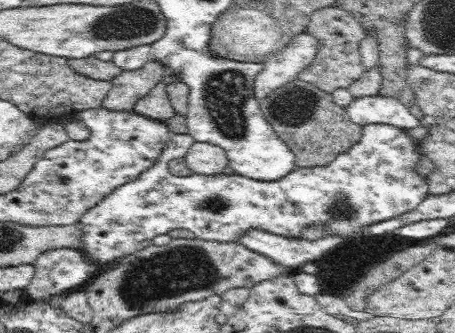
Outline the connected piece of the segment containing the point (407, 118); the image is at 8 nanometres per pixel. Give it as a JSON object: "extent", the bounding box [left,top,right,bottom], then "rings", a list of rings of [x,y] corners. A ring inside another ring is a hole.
{"extent":[344,94,419,129],"rings":[[[379,94],[354,97],[344,110],[358,127],[364,124],[390,124],[397,128],[415,129],[419,126],[419,119],[409,113],[401,101]]]}

